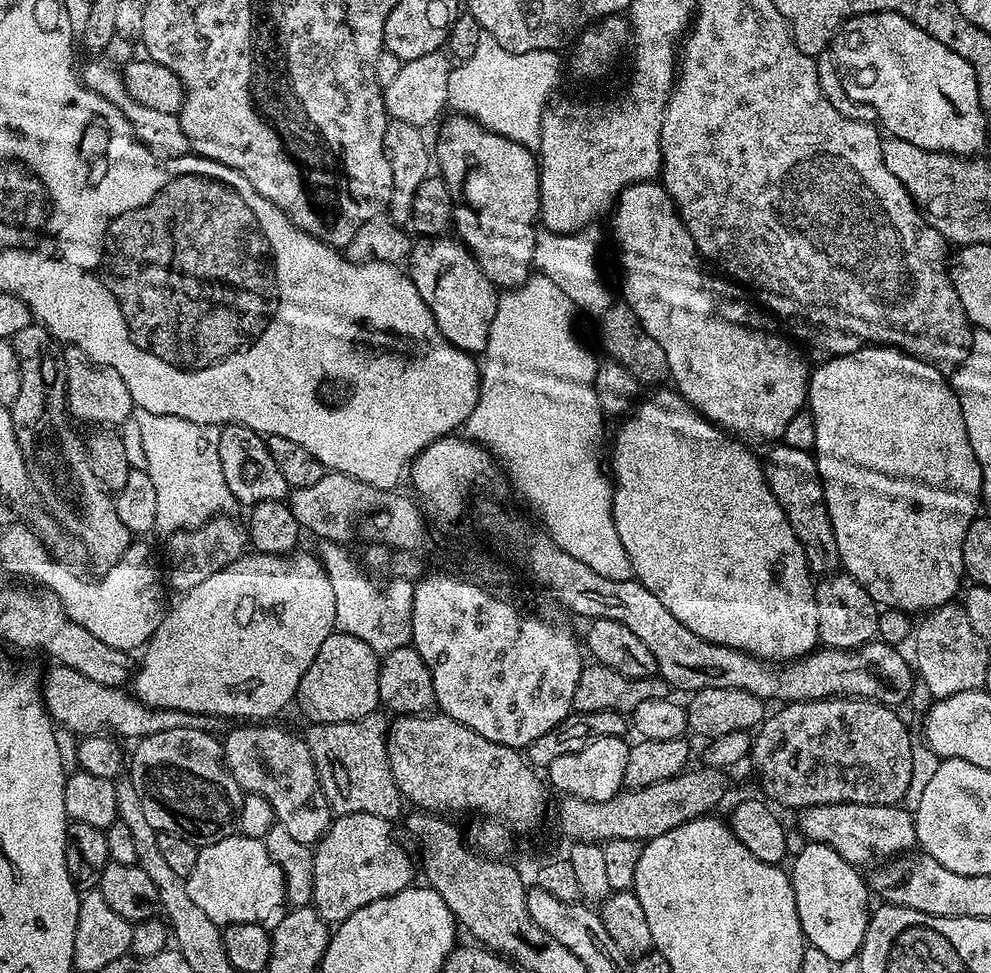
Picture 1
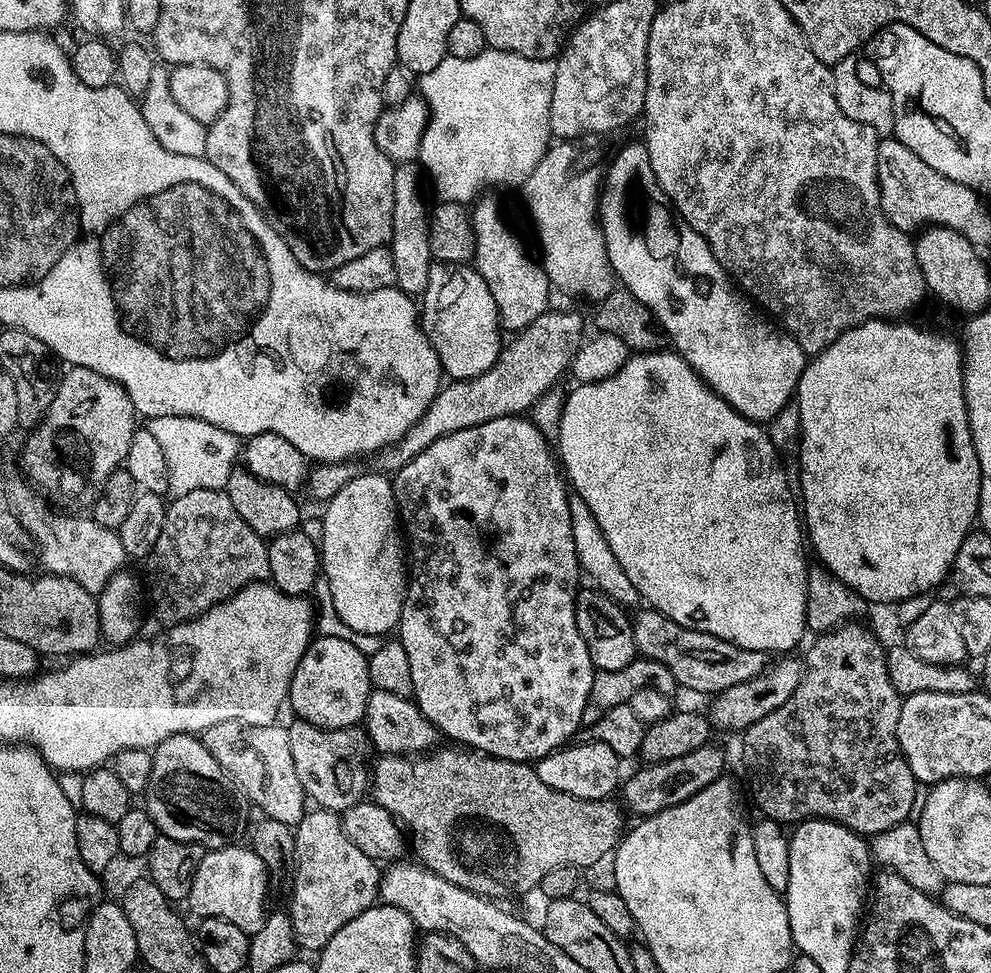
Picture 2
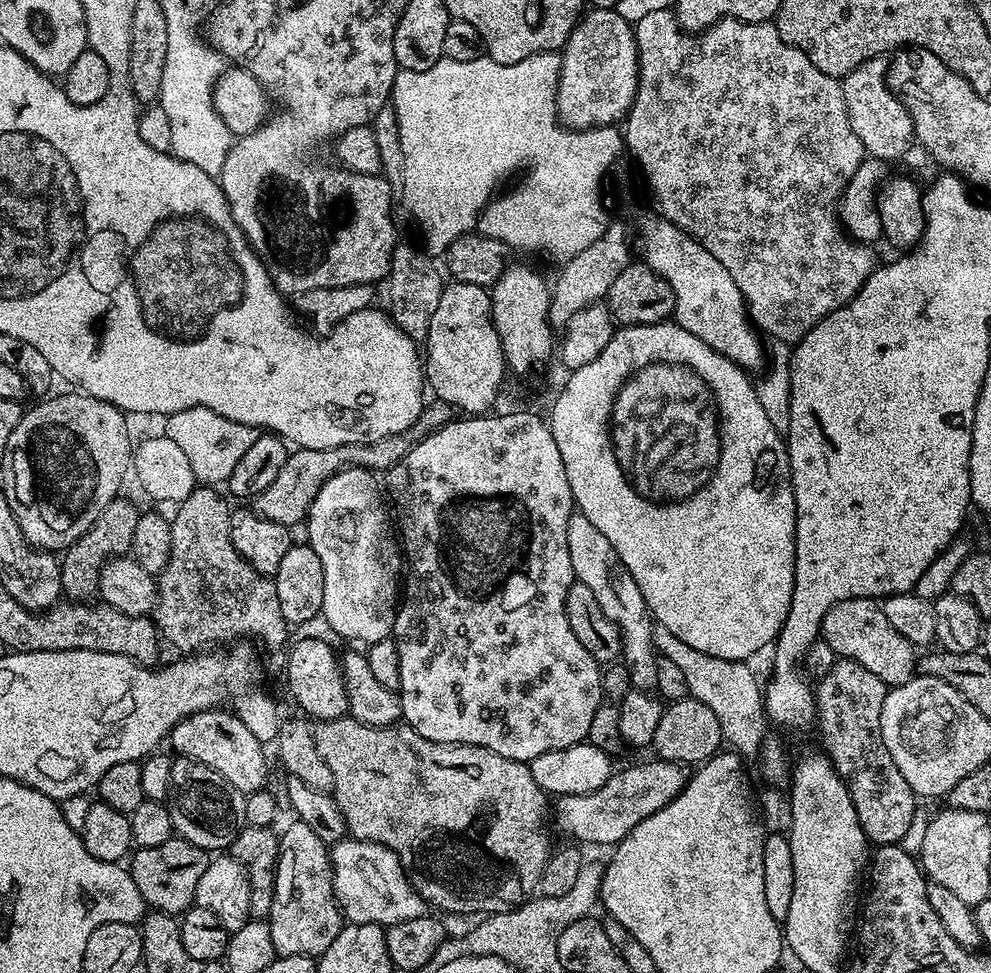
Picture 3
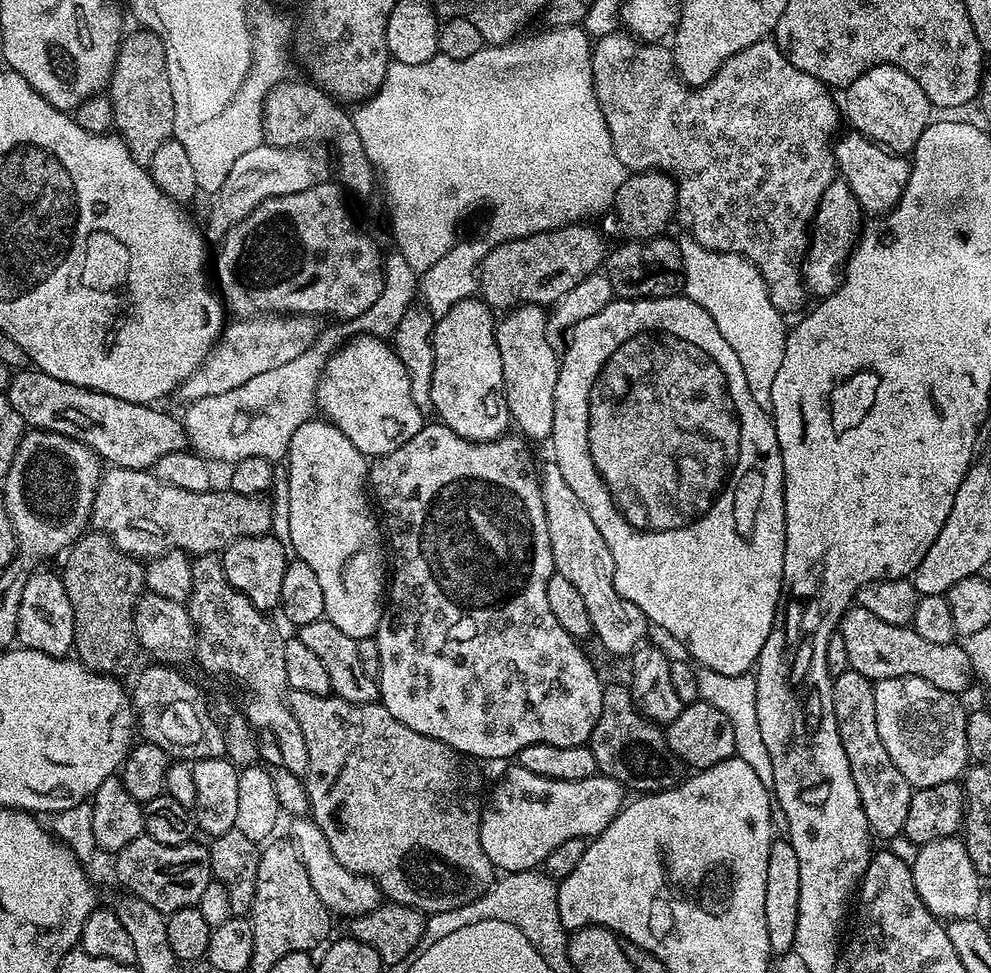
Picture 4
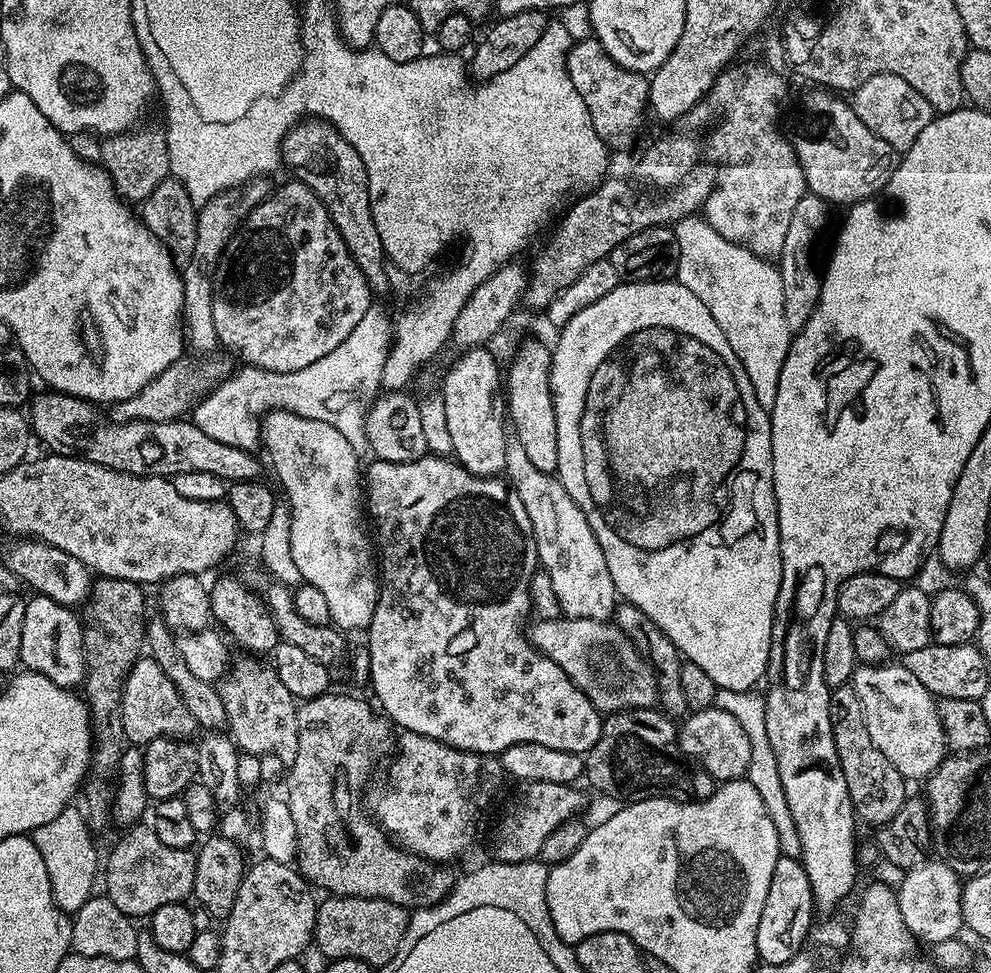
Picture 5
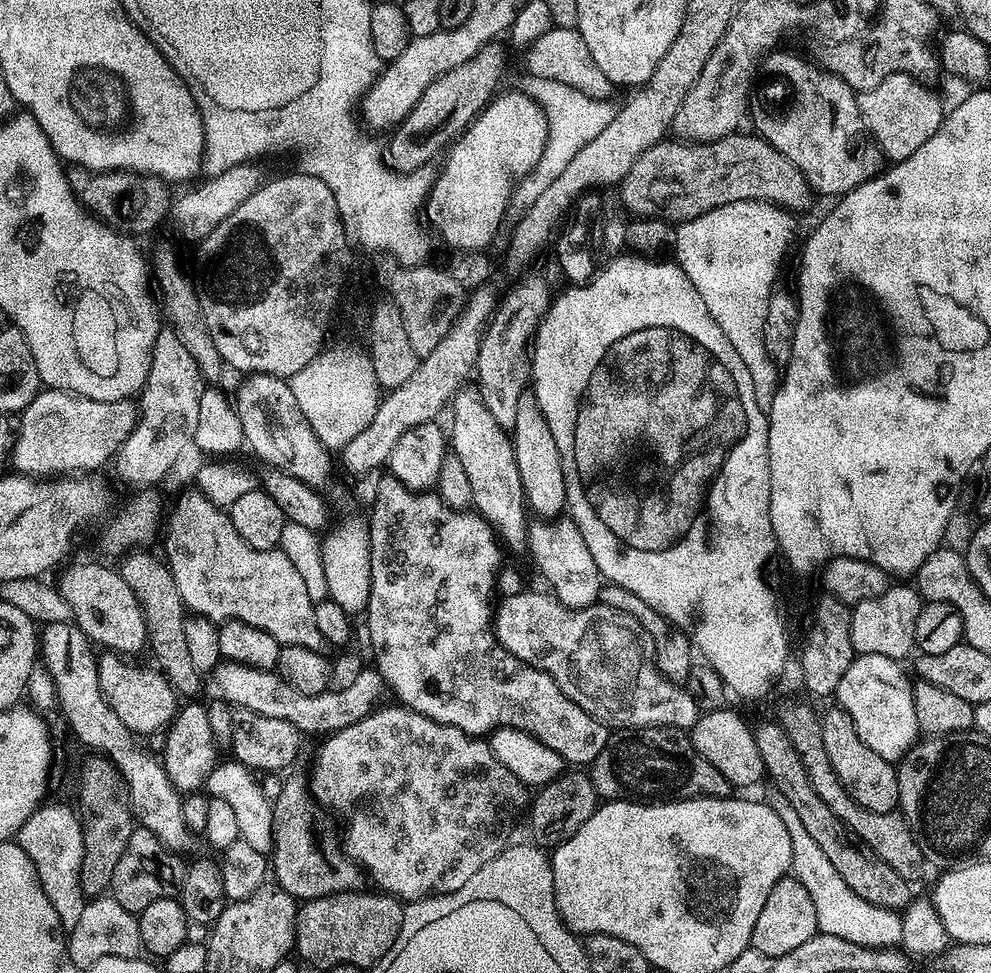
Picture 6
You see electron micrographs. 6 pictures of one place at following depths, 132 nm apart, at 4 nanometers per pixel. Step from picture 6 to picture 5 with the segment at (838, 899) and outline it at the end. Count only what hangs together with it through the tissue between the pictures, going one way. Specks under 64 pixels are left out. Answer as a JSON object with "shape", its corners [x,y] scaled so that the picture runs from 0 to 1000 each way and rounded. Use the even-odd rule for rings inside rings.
{"shape":[[[724,707],[721,727],[733,730],[749,746],[753,760],[757,763],[757,787],[754,801],[765,812],[769,819],[769,828],[773,828],[773,837],[777,837],[777,845],[781,845],[781,853],[785,853],[785,869],[789,880],[806,881],[807,862],[805,849],[801,849],[801,837],[797,837],[797,827],[793,824],[793,812],[789,812],[789,800],[785,800],[785,779],[781,779],[781,771],[777,767],[777,757],[773,754],[773,718],[766,715],[763,709],[733,709]]]}

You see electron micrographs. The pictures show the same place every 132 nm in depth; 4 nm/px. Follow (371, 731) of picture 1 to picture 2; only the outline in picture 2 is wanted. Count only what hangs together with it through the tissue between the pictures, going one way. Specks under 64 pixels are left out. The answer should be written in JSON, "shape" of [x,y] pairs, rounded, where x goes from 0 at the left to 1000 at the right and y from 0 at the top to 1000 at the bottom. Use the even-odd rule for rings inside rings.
{"shape":[[[302,738],[296,739],[296,741],[296,744],[292,743],[290,745],[291,762],[293,763],[293,775],[297,778],[297,791],[301,791],[301,804],[305,804],[308,819],[310,819],[310,821],[314,823],[314,825],[315,822],[317,825],[319,825],[316,827],[322,828],[324,831],[340,837],[344,837],[350,830],[353,830],[363,823],[366,823],[369,818],[369,807],[372,805],[373,802],[373,793],[372,790],[369,788],[369,785],[367,789],[367,765],[369,769],[368,753],[359,746],[356,746],[354,748],[322,748],[321,746],[317,746],[313,742],[309,742],[308,740]]]}

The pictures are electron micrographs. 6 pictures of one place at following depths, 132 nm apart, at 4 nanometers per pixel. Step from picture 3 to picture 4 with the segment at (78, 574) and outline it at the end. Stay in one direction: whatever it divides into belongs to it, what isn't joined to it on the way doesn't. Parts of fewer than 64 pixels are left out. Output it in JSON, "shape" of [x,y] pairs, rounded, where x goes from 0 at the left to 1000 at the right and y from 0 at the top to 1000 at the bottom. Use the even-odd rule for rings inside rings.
{"shape":[[[86,546],[68,568],[63,595],[77,639],[76,673],[102,695],[125,697],[143,673],[137,655],[137,621],[146,612],[146,581],[128,571],[105,547]]]}

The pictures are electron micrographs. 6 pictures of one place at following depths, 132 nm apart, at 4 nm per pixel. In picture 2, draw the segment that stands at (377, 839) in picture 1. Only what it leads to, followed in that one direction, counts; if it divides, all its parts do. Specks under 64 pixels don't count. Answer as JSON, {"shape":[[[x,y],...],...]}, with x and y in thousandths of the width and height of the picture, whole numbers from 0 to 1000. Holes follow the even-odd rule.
{"shape":[[[330,832],[308,834],[307,839],[303,842],[303,846],[298,848],[297,851],[297,874],[299,875],[297,881],[297,899],[293,904],[293,918],[295,917],[295,922],[291,925],[289,936],[291,942],[295,946],[295,955],[297,956],[297,964],[299,965],[300,971],[302,971],[304,975],[312,974],[315,980],[319,980],[329,972],[329,968],[333,964],[337,964],[337,960],[341,960],[341,956],[345,956],[345,952],[349,952],[349,948],[353,948],[353,943],[361,943],[361,939],[365,939],[369,934],[376,932],[376,930],[380,928],[385,896],[384,893],[379,893],[379,890],[381,890],[380,885],[367,878],[365,874],[350,860],[350,857],[347,856],[344,851],[344,840],[340,838],[340,836]]]}

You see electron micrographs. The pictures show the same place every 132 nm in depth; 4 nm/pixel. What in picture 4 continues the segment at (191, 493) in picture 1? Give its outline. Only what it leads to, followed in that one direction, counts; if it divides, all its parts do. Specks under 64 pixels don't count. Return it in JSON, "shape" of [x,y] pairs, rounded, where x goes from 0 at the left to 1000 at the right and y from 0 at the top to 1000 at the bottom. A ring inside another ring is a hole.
{"shape":[[[291,378],[291,403],[283,403],[283,386],[266,384],[266,395],[260,395],[260,388],[252,388],[252,393],[244,397],[228,401],[228,405],[195,411],[184,427],[191,457],[207,473],[223,473],[227,479],[253,469],[267,469],[275,475],[286,474],[297,442],[311,433],[305,401],[307,378]]]}

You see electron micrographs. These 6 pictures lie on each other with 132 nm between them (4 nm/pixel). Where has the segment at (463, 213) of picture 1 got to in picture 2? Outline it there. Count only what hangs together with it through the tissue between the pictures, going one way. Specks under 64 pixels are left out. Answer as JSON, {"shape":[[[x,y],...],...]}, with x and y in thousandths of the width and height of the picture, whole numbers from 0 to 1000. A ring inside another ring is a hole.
{"shape":[[[481,205],[474,218],[480,242],[478,274],[486,282],[490,294],[494,294],[494,302],[498,302],[498,314],[503,314],[506,334],[510,338],[528,339],[535,336],[548,321],[554,320],[555,291],[548,271],[529,256],[528,249],[509,227],[504,212],[496,206],[488,205]]]}

